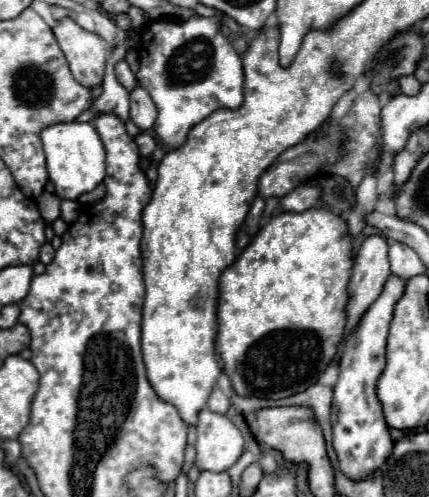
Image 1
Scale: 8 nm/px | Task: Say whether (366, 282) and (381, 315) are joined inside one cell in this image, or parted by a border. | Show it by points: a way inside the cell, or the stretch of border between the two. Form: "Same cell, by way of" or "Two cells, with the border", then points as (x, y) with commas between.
Two cells, with the border (346, 335), (353, 331), (353, 328), (361, 321), (361, 316), (371, 307), (371, 304), (375, 303), (391, 275)

